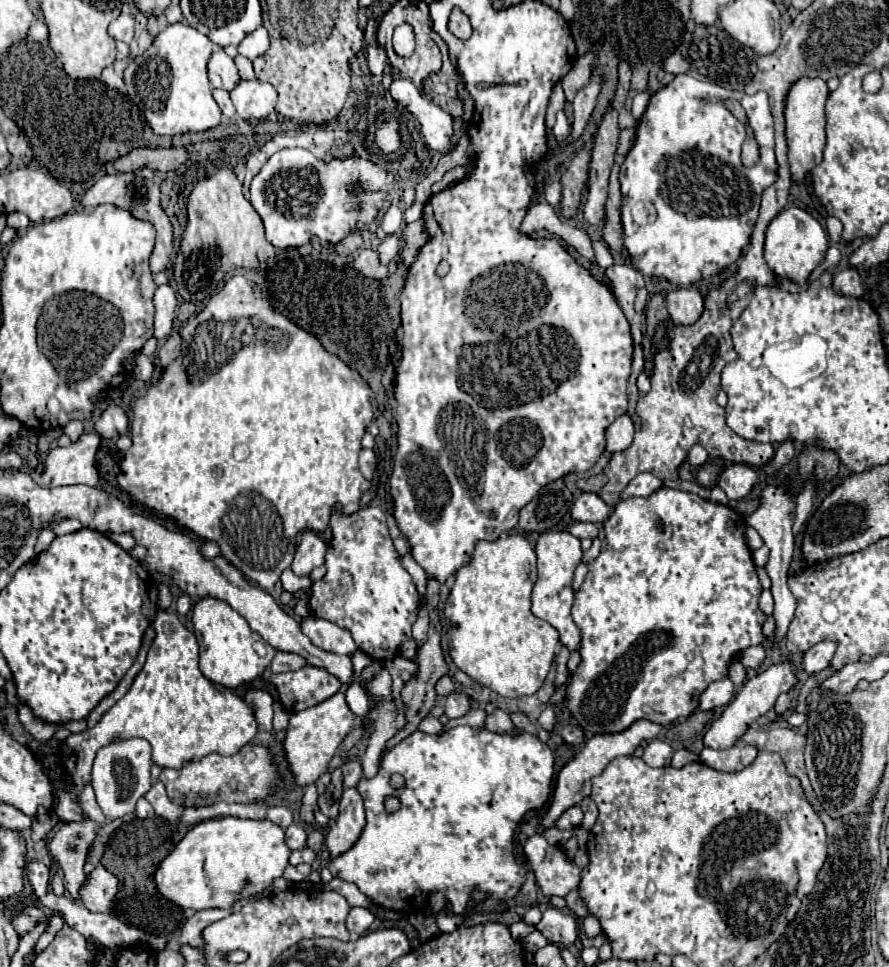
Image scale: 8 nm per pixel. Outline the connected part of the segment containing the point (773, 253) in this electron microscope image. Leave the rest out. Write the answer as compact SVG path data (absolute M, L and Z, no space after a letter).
M798 207L782 209L766 229L766 245L764 245L764 259L768 267L782 279L790 279L794 283L806 283L808 275L820 265L828 249L828 237L822 225L806 211Z

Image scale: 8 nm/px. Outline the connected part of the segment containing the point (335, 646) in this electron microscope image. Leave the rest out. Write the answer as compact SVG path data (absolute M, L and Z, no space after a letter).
M314 615L306 617L302 621L302 633L320 649L332 651L336 655L348 655L352 657L356 651L356 643L352 641L352 635L348 629L342 629L326 619L318 619Z

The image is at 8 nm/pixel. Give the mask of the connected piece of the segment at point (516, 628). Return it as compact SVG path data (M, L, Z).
M504 535L494 543L478 541L472 553L472 561L458 569L450 595L444 603L446 635L450 639L450 657L458 669L470 675L484 687L500 693L502 697L534 695L556 655L558 631L546 621L538 619L530 611L530 591L536 583L536 553L522 535Z

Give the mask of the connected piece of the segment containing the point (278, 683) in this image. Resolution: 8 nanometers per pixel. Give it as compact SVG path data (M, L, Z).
M312 665L288 673L272 673L268 683L276 689L278 701L288 713L314 707L340 689L340 681L336 681L336 677L332 677L326 669L316 669Z

